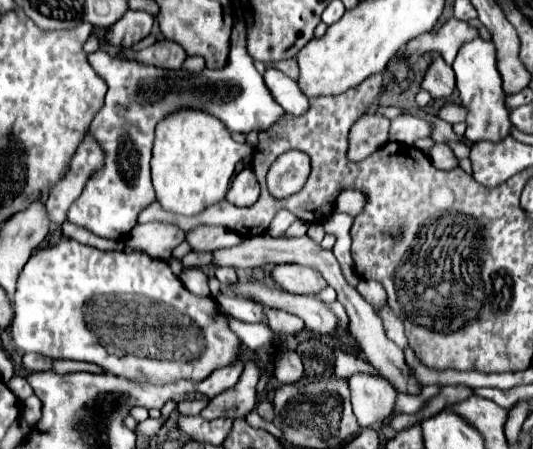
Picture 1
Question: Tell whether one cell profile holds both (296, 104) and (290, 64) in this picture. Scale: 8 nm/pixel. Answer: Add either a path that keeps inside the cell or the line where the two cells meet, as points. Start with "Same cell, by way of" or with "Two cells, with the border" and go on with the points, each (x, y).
Two cells, with the border (268, 66), (280, 70), (284, 75), (298, 82)

